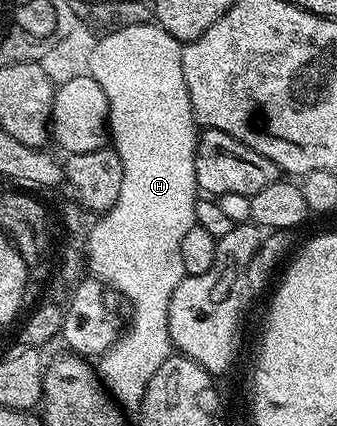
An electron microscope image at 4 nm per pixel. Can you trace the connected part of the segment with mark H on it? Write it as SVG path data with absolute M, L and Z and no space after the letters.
M155 22L118 28L115 32L101 35L100 38L102 40L101 46L92 55L92 70L95 72L93 78L94 82L98 82L98 86L102 86L102 94L106 94L110 144L111 147L116 149L118 158L122 162L122 190L118 190L118 202L114 202L114 206L97 219L100 221L93 228L91 225L87 229L86 268L95 279L104 285L105 289L111 290L113 293L116 291L118 295L125 296L128 299L129 306L132 307L132 325L129 328L127 325L115 346L99 357L98 372L106 385L107 391L114 397L116 404L128 410L129 408L136 410L140 407L140 400L144 396L150 378L154 378L154 370L158 370L158 366L162 366L162 362L166 362L166 358L173 355L174 352L170 330L168 329L168 311L170 310L170 298L174 294L178 282L182 282L185 278L182 254L180 253L182 238L186 238L188 231L196 224L198 189L196 187L196 175L194 174L194 158L196 157L196 141L198 139L198 121L192 115L190 94L186 90L186 82L182 78L181 41L173 38L165 28L160 27Z

